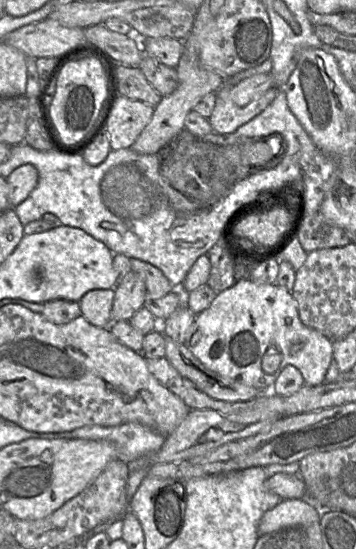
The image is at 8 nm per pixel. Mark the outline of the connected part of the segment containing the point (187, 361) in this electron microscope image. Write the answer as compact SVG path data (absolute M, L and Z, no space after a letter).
M166 337L165 357L182 376L191 380L198 389L212 398L236 402L247 401L260 394L254 387L223 377L206 368L186 343L178 343Z

